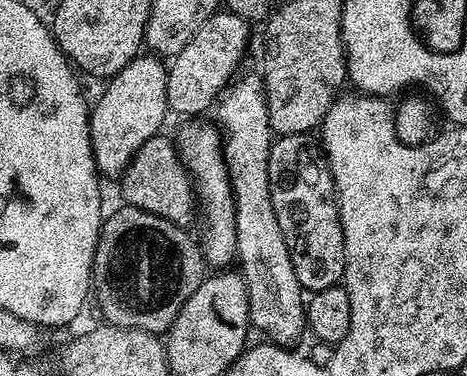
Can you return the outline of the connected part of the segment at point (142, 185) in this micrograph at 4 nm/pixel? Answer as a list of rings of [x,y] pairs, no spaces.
[[[160,134],[149,138],[149,142],[141,145],[133,154],[119,182],[119,188],[127,199],[124,201],[130,207],[160,214],[166,213],[166,208],[183,208],[182,223],[187,225],[194,220],[196,223],[197,197],[193,191],[193,181],[179,160],[179,149],[173,143],[172,137],[170,140],[166,134]]]

